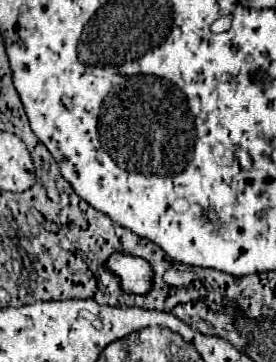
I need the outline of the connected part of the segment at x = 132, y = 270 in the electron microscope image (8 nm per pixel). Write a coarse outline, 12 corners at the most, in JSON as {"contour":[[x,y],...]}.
{"contour":[[114,253],[108,269],[122,289],[144,295],[152,269],[140,257]]}

